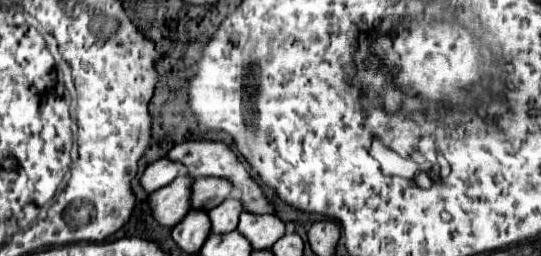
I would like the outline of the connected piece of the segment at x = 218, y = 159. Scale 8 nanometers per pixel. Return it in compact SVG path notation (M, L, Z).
M183 142L183 144L177 144L175 148L169 150L167 160L183 164L187 168L187 174L193 180L195 178L201 178L201 176L227 178L233 184L233 188L239 188L241 190L241 198L239 200L243 204L243 212L251 212L251 214L265 214L265 212L269 214L271 212L271 206L265 200L261 188L255 184L255 180L249 176L249 172L245 170L245 166L241 166L239 158L225 144L221 144L221 142Z

